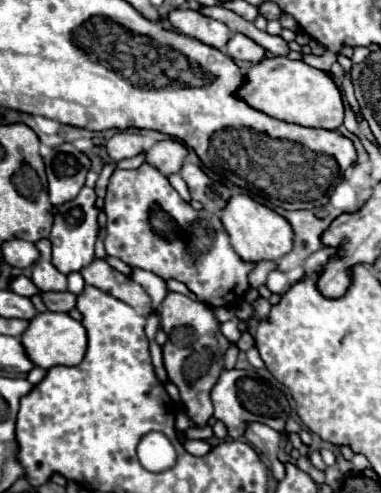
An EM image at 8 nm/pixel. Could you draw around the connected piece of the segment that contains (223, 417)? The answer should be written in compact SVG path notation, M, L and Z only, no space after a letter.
M239 369L223 371L217 385L211 391L211 401L215 407L213 417L225 423L227 433L233 439L239 439L245 433L245 427L253 421L265 423L271 429L283 433L285 423L291 417L291 405L283 387L279 383L265 379L259 371L239 371Z

